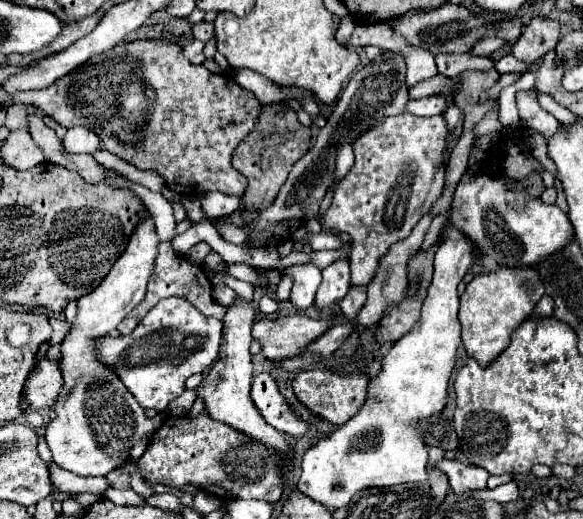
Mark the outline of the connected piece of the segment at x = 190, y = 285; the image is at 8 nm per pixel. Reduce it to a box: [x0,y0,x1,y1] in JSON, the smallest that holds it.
[119,243,225,335]

